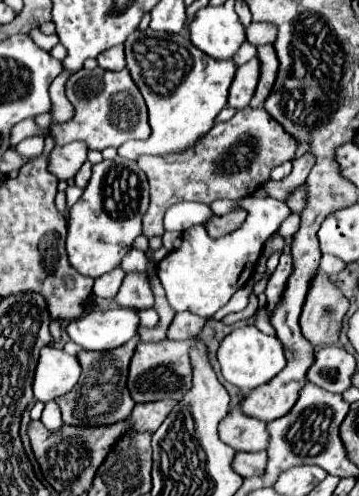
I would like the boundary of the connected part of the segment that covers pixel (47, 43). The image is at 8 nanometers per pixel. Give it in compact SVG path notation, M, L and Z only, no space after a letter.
M33 29L29 33L29 37L35 41L35 45L39 45L45 51L51 51L59 43L59 37L57 35L43 35L39 29Z

